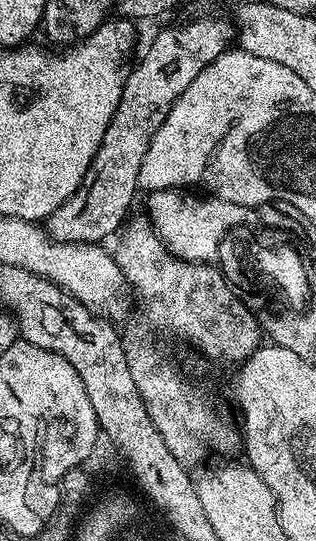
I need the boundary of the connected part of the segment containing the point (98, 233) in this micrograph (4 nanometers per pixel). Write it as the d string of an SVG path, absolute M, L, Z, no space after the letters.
M199 17L184 25L171 25L152 39L147 54L138 58L127 76L125 91L121 91L121 103L117 103L117 111L105 131L105 139L101 139L97 155L93 155L93 163L85 179L77 191L73 191L73 195L46 218L45 228L55 240L70 241L72 245L94 245L106 242L110 233L120 232L135 201L141 163L149 151L153 135L157 135L171 113L173 103L177 103L193 79L197 79L209 63L232 48L236 37L237 30L230 20Z

